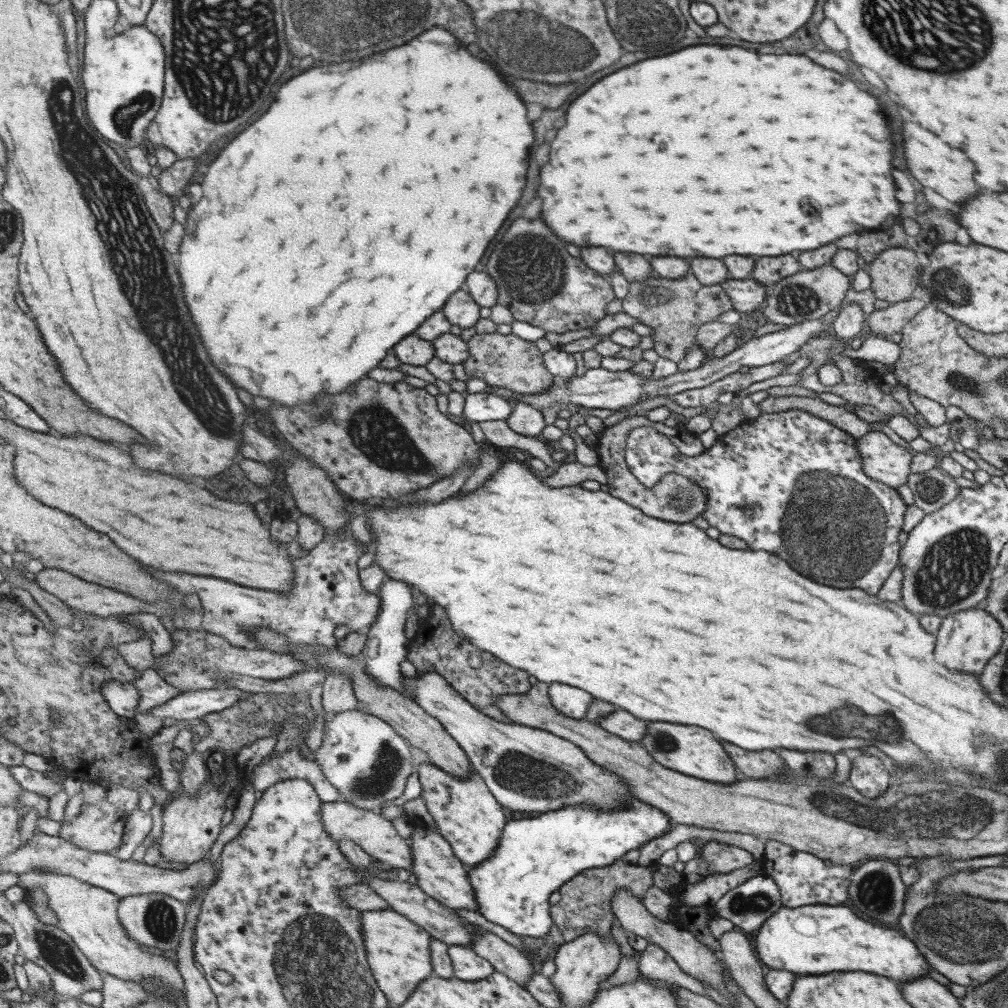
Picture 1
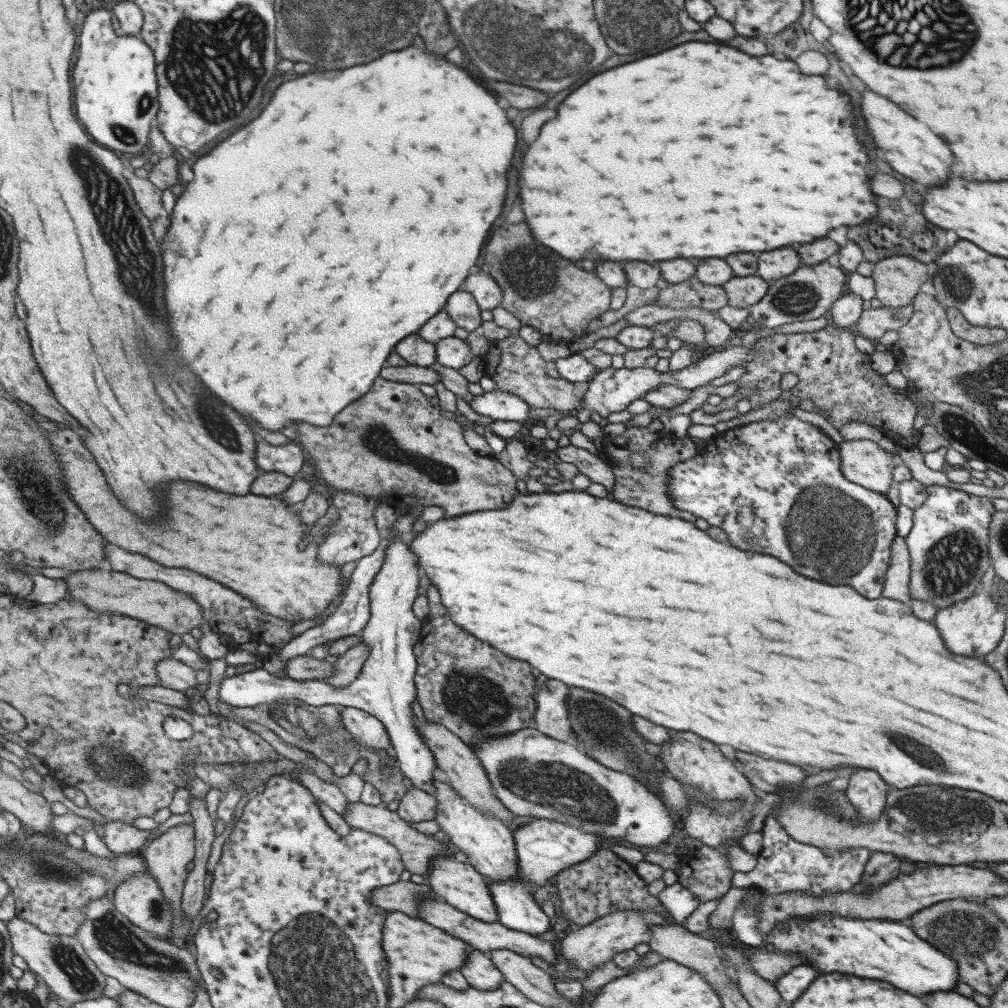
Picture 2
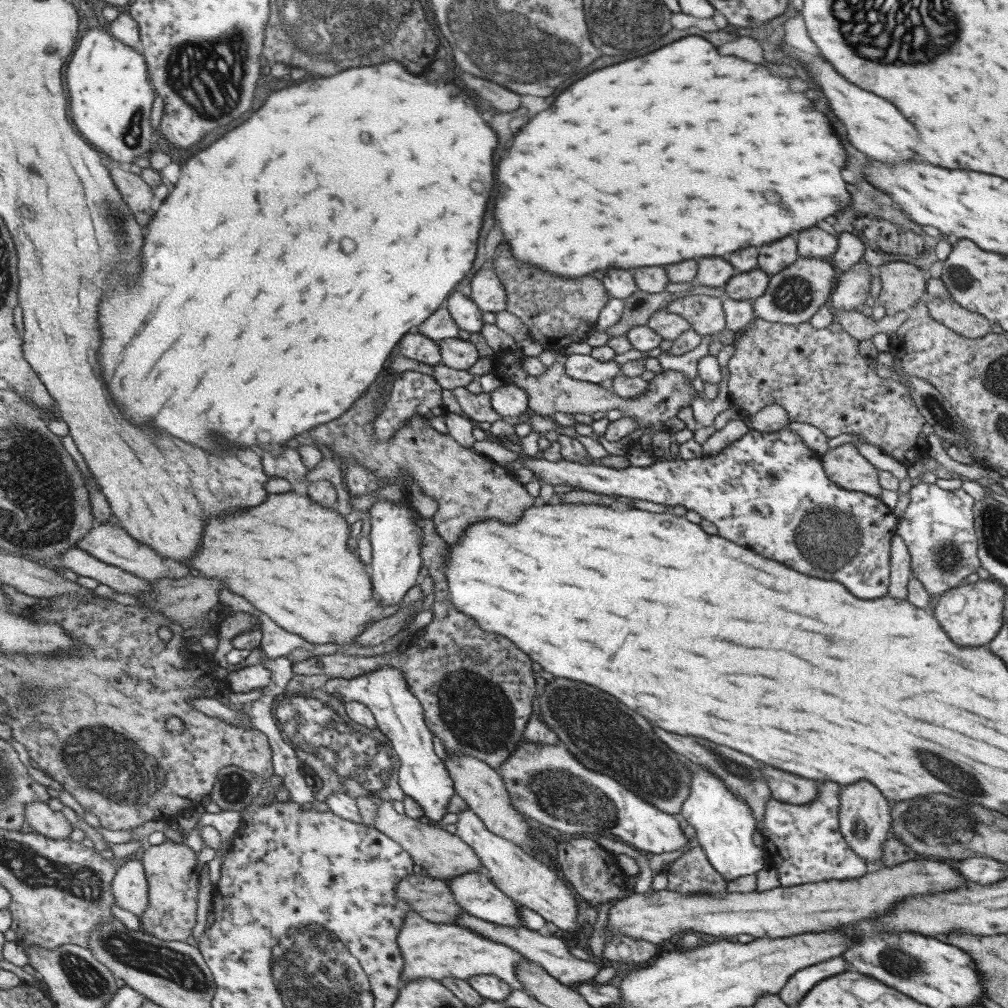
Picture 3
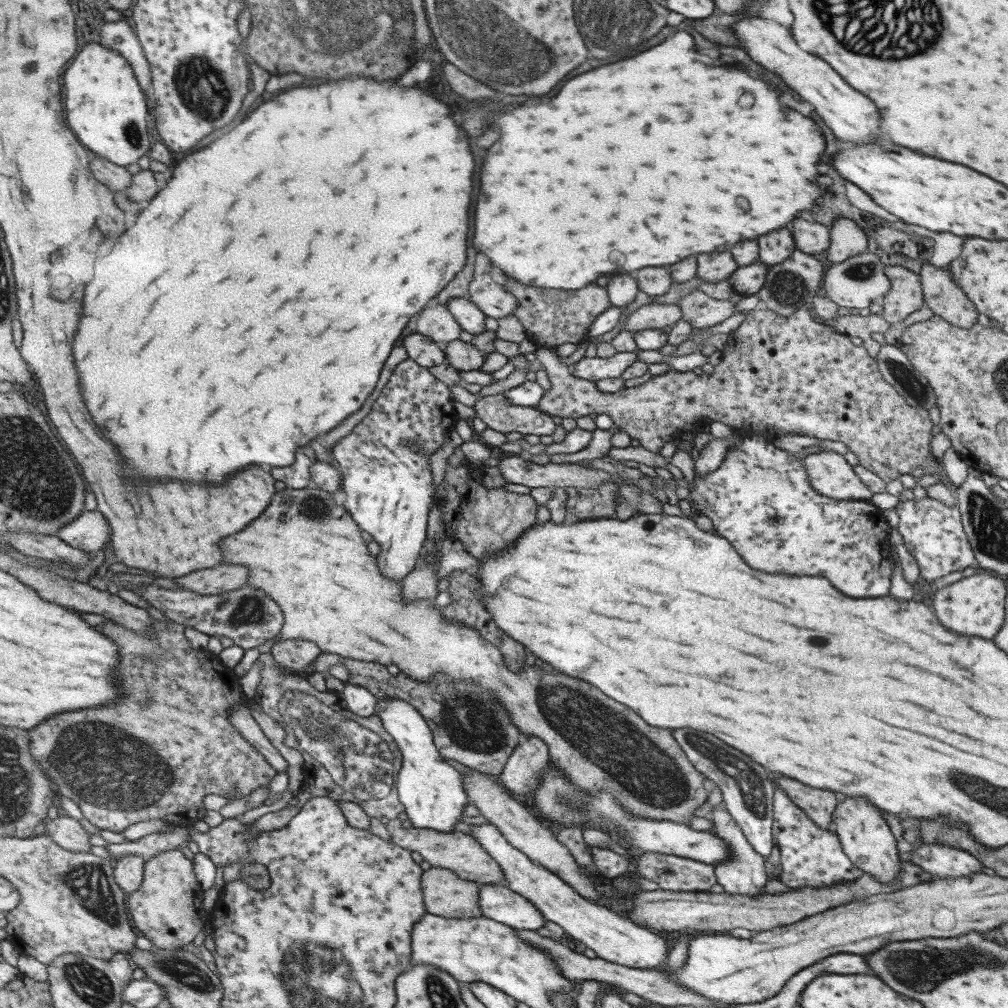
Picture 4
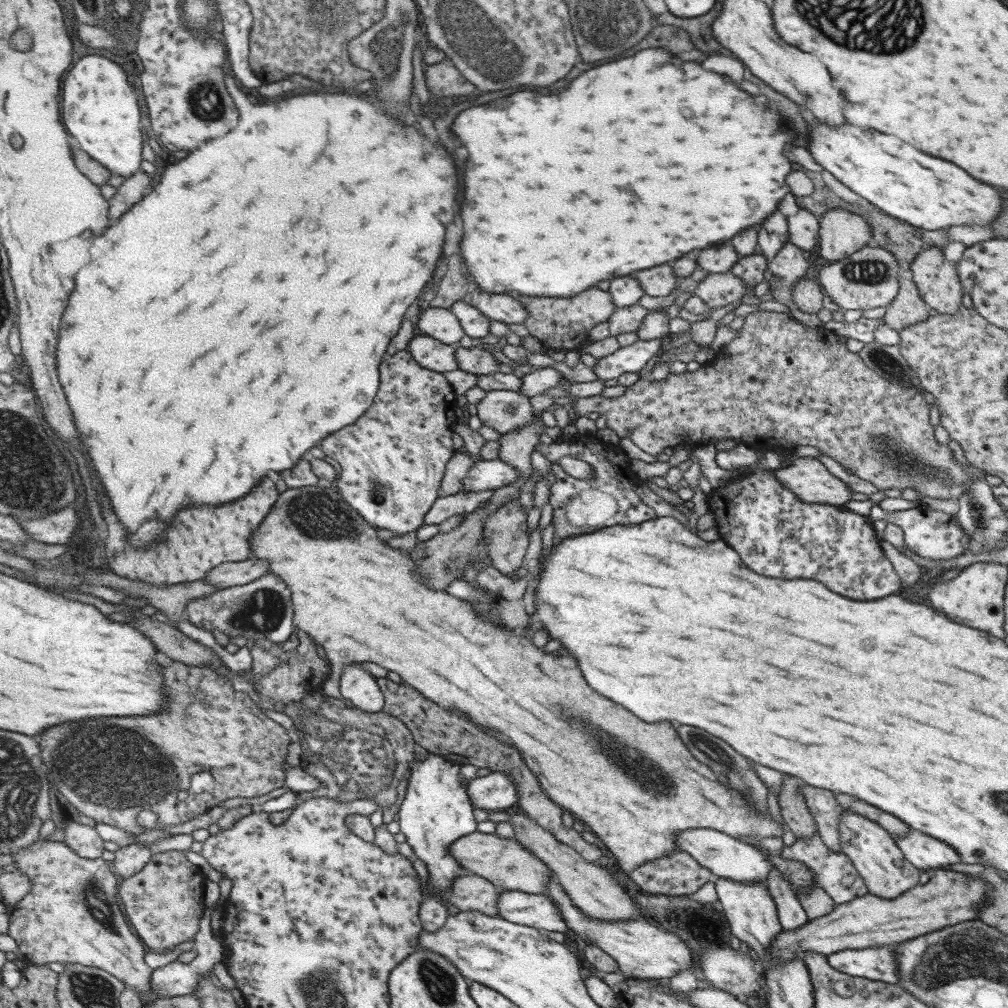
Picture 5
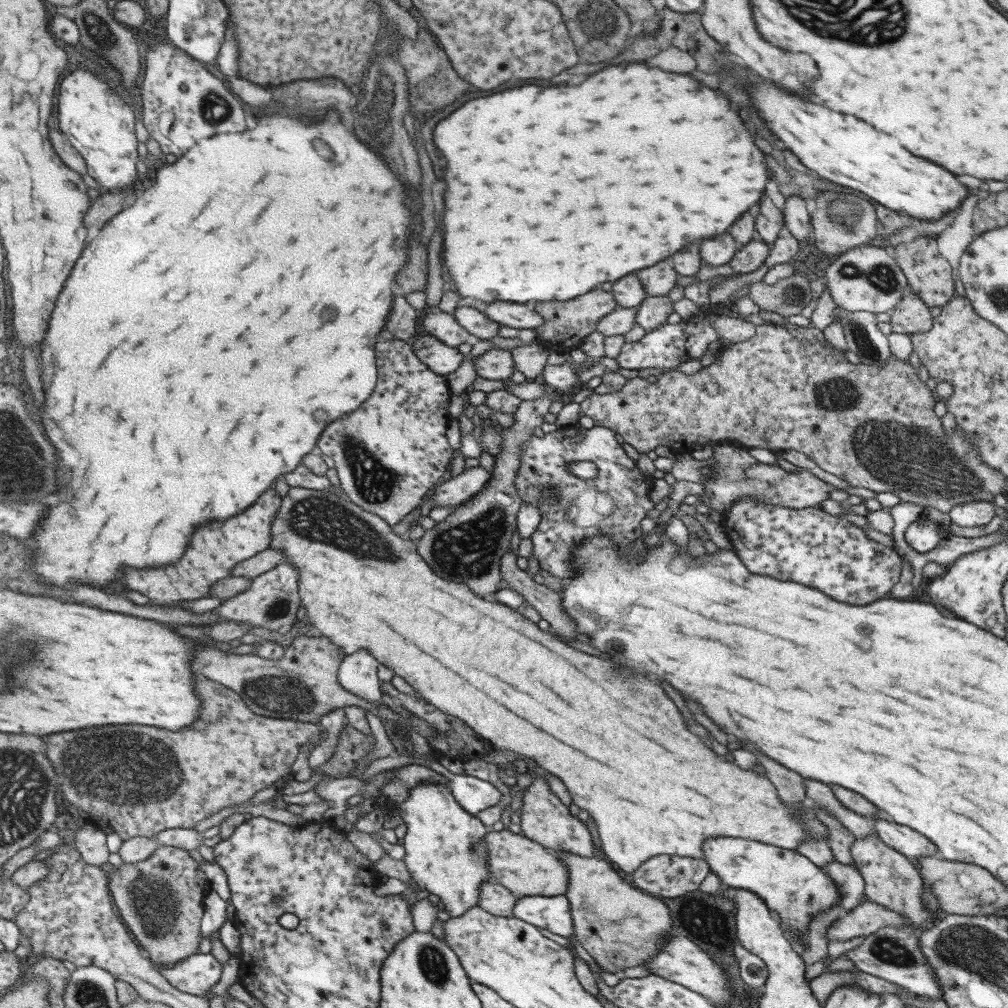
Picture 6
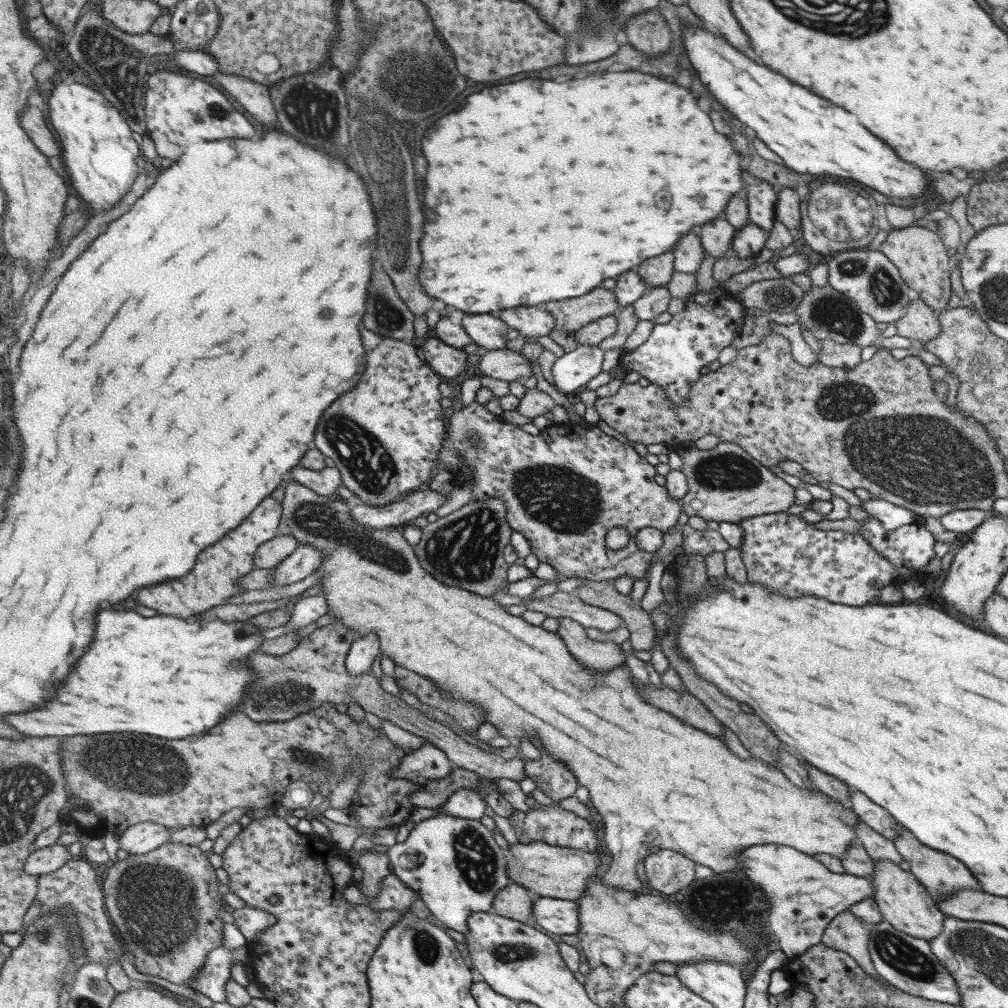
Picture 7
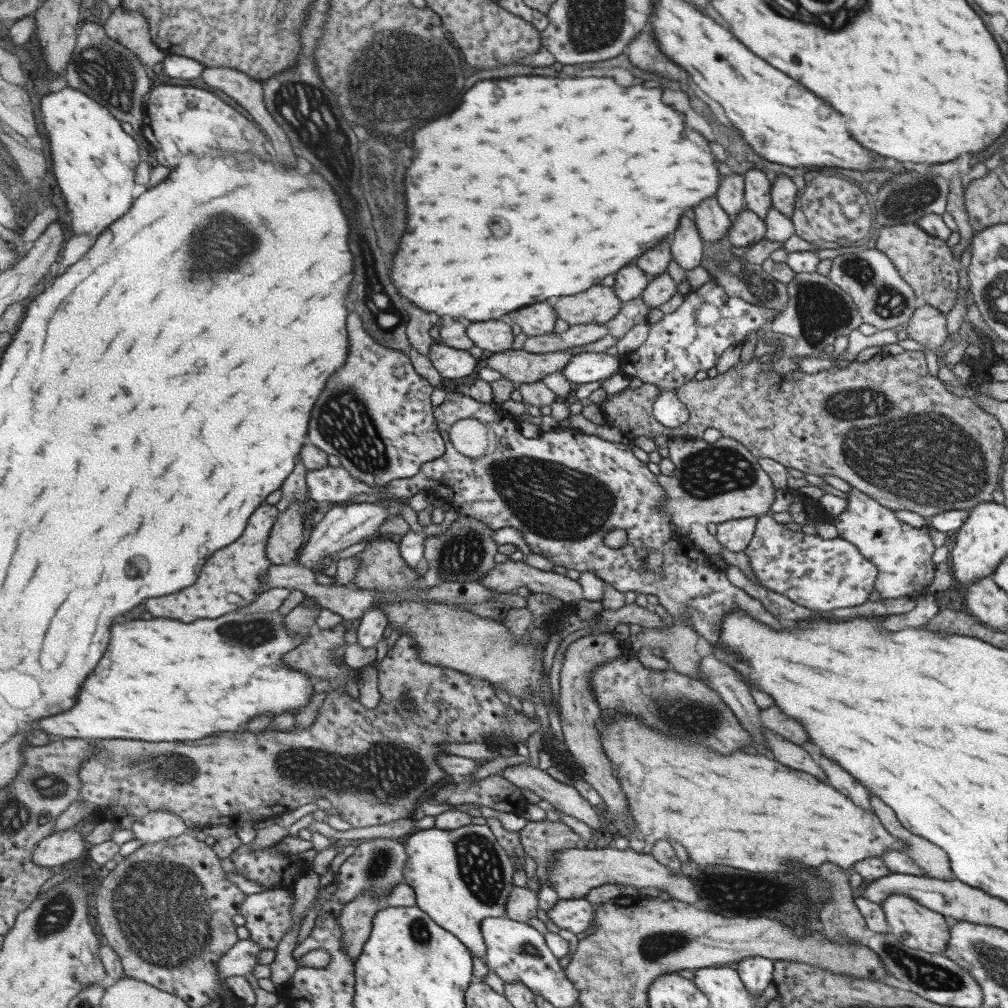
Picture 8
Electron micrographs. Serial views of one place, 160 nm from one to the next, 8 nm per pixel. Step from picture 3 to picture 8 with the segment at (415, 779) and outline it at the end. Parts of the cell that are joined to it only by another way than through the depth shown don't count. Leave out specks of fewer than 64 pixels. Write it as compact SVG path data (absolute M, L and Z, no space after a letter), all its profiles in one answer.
M468 824L455 830L432 827L417 830L406 840L409 856L406 862L406 883L416 890L418 907L422 908L437 924L454 933L480 960L486 961L487 945L482 933L482 922L491 917L505 917L515 874L515 859L497 842L493 830L485 824Z

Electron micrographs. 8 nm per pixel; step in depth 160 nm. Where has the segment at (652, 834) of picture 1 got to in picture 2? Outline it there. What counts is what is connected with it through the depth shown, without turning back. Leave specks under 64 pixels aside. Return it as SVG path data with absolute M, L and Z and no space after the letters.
M535 819L516 828L514 840L518 875L502 883L487 878L498 907L498 921L517 932L541 934L547 930L547 916L541 912L539 902L534 899L532 893L534 886L547 886L547 882L558 872L565 871L566 868L573 867L578 862L583 862L593 856L603 844L605 837L556 820Z

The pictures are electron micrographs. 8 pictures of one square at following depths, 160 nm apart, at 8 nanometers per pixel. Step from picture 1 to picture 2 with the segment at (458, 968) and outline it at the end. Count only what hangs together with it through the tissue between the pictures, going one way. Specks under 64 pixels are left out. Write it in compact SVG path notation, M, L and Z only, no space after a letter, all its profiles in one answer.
M473 949L470 958L461 972L471 987L479 990L497 990L503 986L506 977L498 965L490 959L488 953Z

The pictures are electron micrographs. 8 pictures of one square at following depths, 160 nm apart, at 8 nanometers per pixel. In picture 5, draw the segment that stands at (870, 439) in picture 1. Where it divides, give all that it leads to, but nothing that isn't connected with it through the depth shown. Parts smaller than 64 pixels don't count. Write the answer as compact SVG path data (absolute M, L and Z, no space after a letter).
M794 457L790 465L773 470L775 482L788 488L803 504L840 507L851 501L851 490L830 475L815 457Z

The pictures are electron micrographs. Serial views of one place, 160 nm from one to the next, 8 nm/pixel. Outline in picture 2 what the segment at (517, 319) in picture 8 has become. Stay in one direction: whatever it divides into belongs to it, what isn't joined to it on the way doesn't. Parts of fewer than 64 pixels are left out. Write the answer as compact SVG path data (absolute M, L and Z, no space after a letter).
M485 268L477 274L471 274L464 286L464 290L476 298L482 310L492 311L501 306L504 297L502 286Z

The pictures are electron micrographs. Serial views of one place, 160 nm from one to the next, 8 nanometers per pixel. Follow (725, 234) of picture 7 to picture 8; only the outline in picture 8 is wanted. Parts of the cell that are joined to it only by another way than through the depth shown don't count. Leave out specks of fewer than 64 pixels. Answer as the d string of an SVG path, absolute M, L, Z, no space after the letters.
M715 196L705 198L693 208L693 222L703 242L717 242L732 225L730 216L718 205Z

